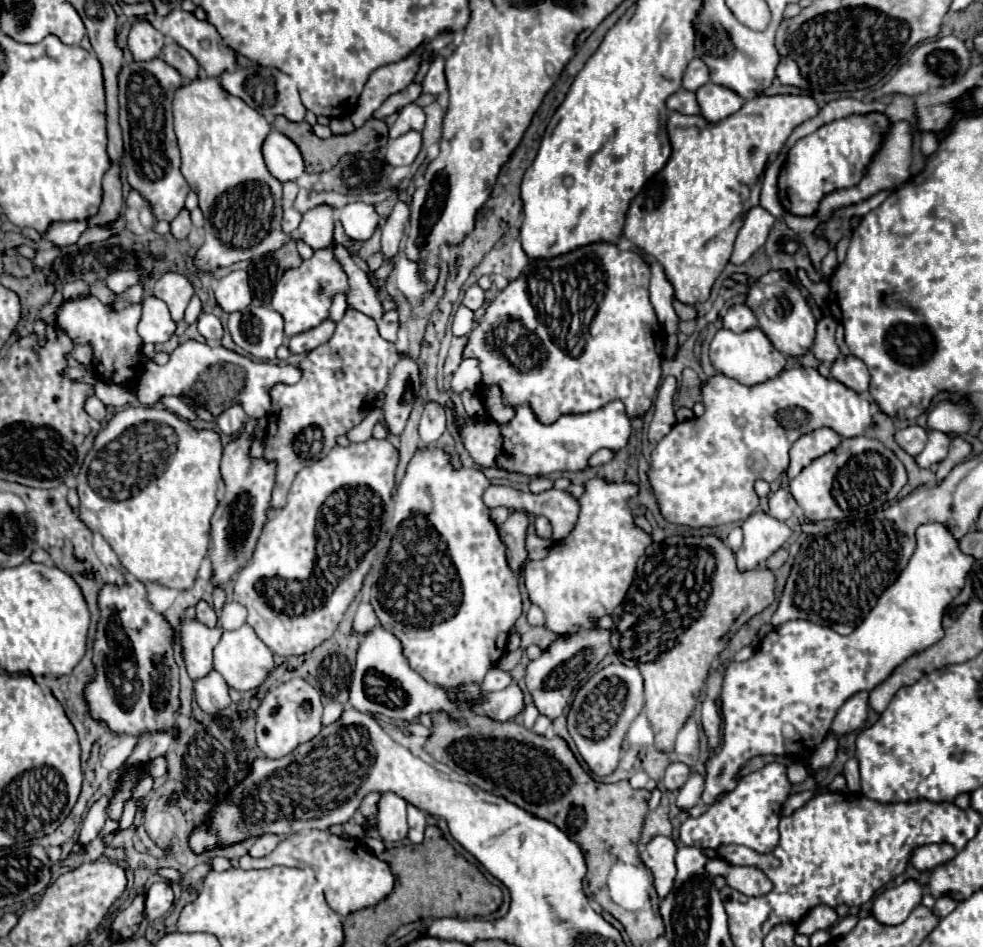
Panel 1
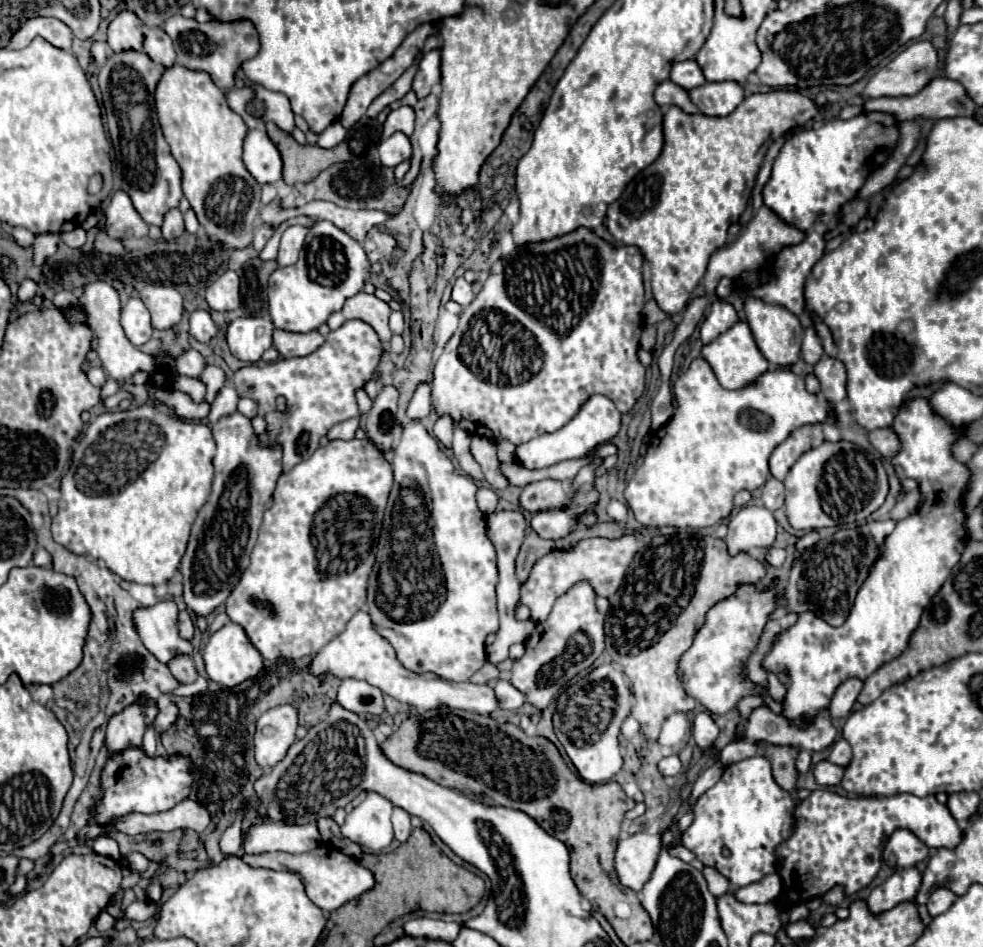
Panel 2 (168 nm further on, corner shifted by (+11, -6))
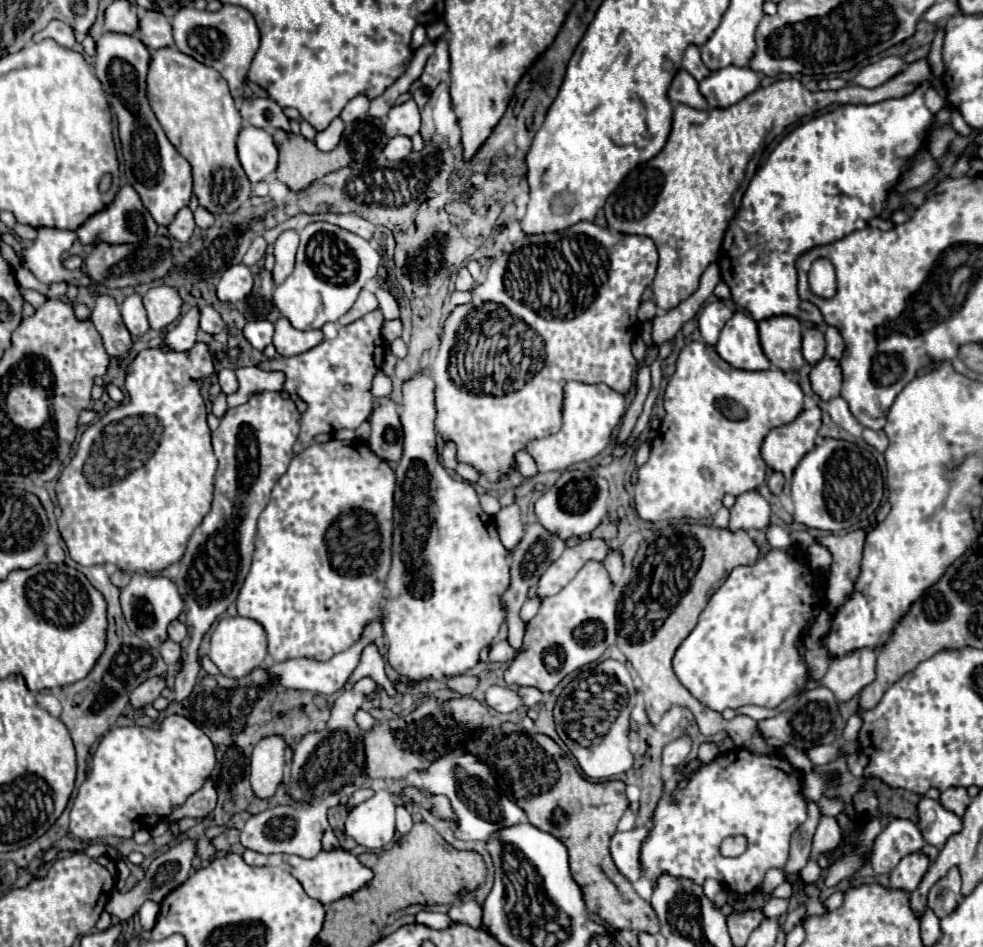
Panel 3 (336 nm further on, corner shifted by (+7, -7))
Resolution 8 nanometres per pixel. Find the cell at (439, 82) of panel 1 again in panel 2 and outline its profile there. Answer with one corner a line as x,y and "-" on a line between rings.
437,49
423,55
419,69
417,69
417,75
413,79
413,91
417,93
419,99
427,97
431,93
433,85
437,85
441,81
439,67
441,67
441,53

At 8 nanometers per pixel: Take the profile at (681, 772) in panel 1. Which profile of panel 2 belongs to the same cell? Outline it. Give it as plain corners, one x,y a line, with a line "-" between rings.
677,755
663,757
663,759
659,761
659,771
661,771
661,775
665,775
665,777
677,775
677,773
681,771
681,761
679,761
679,757
677,757

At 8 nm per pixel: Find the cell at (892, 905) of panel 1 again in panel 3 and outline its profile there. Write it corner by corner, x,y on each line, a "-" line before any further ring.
923,852
905,856
893,870
891,870
891,880
889,880
889,890
907,890
913,892
921,878
925,876
929,868
929,858

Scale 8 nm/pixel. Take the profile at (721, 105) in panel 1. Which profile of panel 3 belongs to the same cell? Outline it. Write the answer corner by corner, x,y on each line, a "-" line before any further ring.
727,66
699,82
699,90
711,108
729,108
759,86
759,74
751,68

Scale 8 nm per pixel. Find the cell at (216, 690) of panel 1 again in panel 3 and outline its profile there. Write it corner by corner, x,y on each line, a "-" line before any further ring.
167,640
167,644
163,644
163,648
161,648
161,656
169,666
177,664
177,662
181,662
181,646
173,640

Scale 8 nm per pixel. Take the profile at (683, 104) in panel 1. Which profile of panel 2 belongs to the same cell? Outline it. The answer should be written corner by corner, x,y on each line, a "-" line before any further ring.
669,79
663,81
657,89
655,89
655,101
661,107
669,107
669,105
677,105
681,107
685,113
697,113
699,109
693,105
693,101
689,99
689,93
683,91
683,87
671,83

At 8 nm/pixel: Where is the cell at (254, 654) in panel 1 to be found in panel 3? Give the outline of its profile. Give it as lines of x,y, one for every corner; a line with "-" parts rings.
223,618
213,636
211,636
211,648
209,648
209,658
213,664
221,670
223,676
227,678
243,678
251,674
255,668
261,666
261,662
267,656
267,638
263,632
263,626
251,618

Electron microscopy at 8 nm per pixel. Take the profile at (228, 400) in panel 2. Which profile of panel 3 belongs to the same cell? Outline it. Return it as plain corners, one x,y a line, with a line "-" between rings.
223,368
219,372
219,384
221,384
221,390
223,394
235,394
237,392
237,378
235,378
235,372
229,370
229,368

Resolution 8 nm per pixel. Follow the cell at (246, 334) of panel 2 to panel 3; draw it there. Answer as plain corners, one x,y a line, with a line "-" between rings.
269,320
247,322
245,328
243,328
243,336
253,348
263,352
263,348
269,346
271,340
273,340
273,324

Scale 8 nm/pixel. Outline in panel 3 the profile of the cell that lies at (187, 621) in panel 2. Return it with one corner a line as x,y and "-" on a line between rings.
175,620
175,622
171,622
171,628
167,632
169,632
169,638
173,642
183,642
183,638
187,636
187,626
183,622

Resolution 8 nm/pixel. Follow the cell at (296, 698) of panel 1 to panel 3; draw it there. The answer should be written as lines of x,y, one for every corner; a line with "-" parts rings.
281,734
265,736
253,750
251,756
251,786
259,798
275,794
283,780
285,768
285,738

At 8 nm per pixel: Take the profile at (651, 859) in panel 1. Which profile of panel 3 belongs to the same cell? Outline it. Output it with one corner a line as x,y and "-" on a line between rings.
639,826
629,832
617,832
611,838
611,856
619,872
629,880
637,882
643,878
641,868
641,846
643,840
649,836
649,830
645,826

